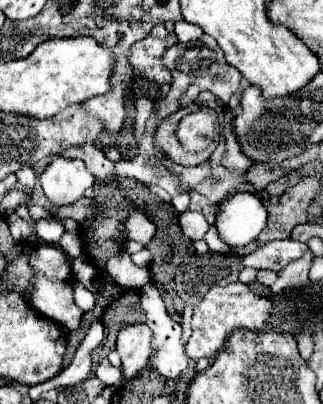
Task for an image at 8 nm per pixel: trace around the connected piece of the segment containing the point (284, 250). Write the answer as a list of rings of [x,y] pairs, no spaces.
[[[292,239],[270,241],[264,247],[258,247],[254,253],[242,257],[242,265],[256,267],[256,269],[280,271],[288,261],[302,257],[304,251],[306,251],[306,243],[298,243]]]

